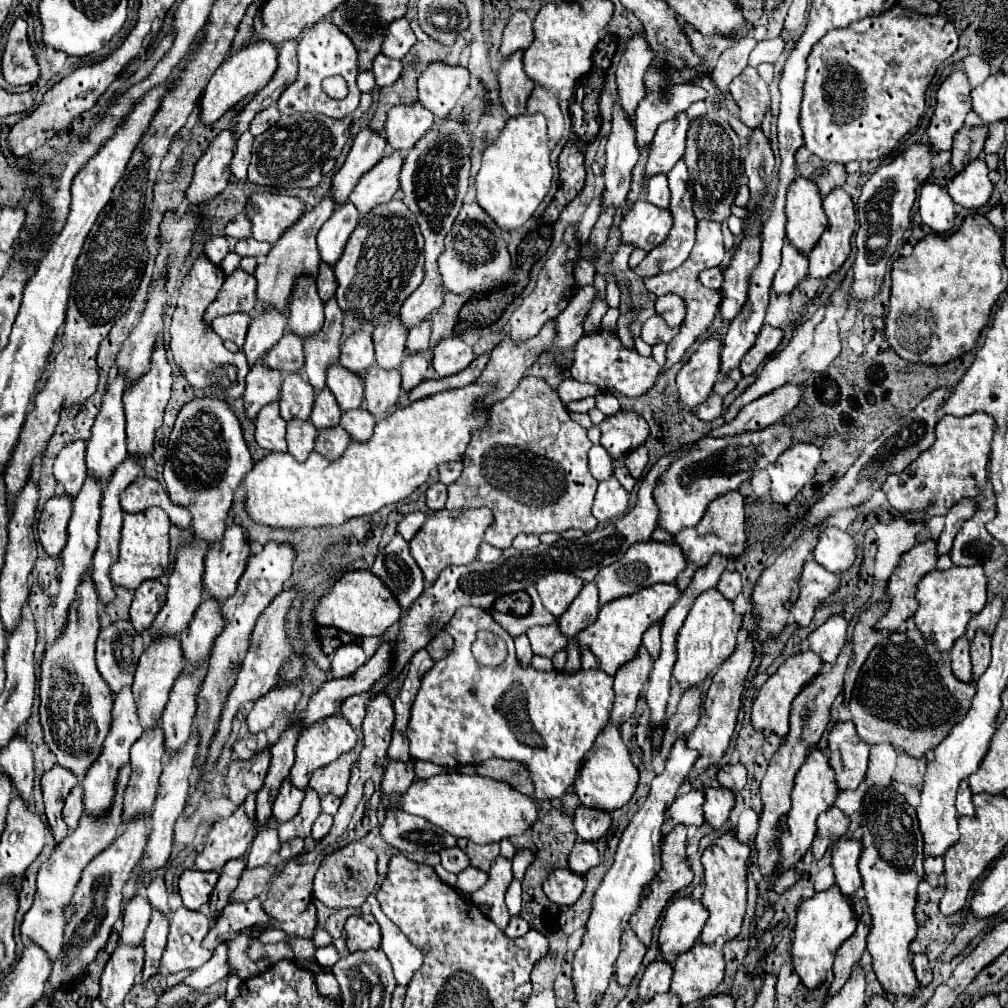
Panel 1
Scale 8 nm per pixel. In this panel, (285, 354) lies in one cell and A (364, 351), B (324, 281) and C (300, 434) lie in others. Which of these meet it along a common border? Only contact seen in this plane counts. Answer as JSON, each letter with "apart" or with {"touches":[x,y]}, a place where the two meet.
{"A":"apart","B":"apart","C":"apart"}

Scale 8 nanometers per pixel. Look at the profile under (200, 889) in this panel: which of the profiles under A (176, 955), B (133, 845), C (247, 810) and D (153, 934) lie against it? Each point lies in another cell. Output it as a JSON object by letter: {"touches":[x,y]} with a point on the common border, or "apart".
{"A":{"touches":[190,909]},"B":"apart","C":{"touches":[207,870]},"D":"apart"}

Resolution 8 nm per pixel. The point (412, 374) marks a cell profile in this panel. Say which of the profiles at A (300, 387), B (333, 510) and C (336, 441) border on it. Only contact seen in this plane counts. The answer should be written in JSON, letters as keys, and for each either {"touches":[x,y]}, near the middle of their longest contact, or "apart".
{"A":"apart","B":{"touches":[419,385]},"C":"apart"}

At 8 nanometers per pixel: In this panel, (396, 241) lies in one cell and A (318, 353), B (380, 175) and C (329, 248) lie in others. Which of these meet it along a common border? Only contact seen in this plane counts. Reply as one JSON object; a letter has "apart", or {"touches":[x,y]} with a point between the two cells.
{"A":{"touches":[338,305]},"B":{"touches":[376,206]},"C":{"touches":[346,243]}}

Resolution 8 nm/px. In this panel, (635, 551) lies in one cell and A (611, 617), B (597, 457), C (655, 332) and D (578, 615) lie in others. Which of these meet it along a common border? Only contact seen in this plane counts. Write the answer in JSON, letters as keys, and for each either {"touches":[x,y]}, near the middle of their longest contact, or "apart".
{"A":{"touches":[637,591]},"B":"apart","C":"apart","D":{"touches":[597,593]}}

